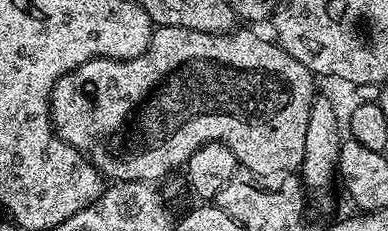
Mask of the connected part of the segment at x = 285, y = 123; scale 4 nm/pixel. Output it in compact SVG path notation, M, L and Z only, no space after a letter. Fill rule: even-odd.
M157 27L150 38L150 46L138 58L129 60L88 60L82 66L70 70L58 82L52 91L52 126L56 129L56 135L70 146L74 146L92 161L99 170L101 176L112 182L157 182L163 176L174 171L175 168L183 169L187 165L190 154L198 150L203 144L219 142L225 144L234 154L237 165L240 168L249 168L251 172L257 172L259 176L278 176L292 174L299 169L302 162L302 154L306 150L306 122L310 122L310 110L312 102L318 95L317 81L313 72L298 58L286 54L286 50L271 39L263 40L252 32L199 32L198 30L186 30L185 28L161 28Z

